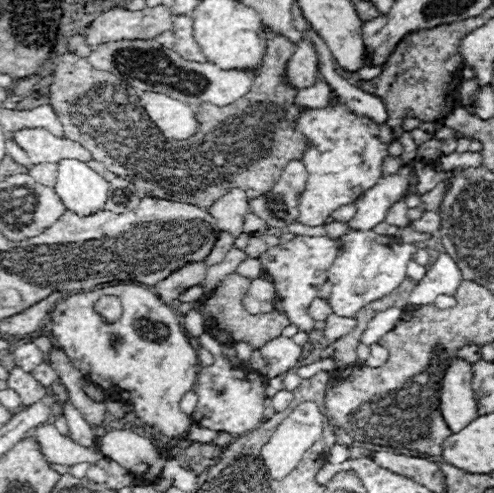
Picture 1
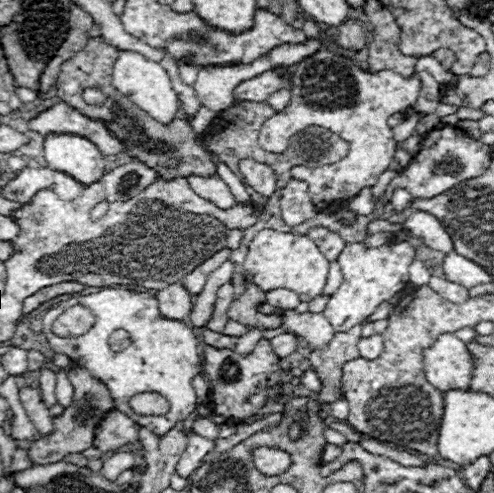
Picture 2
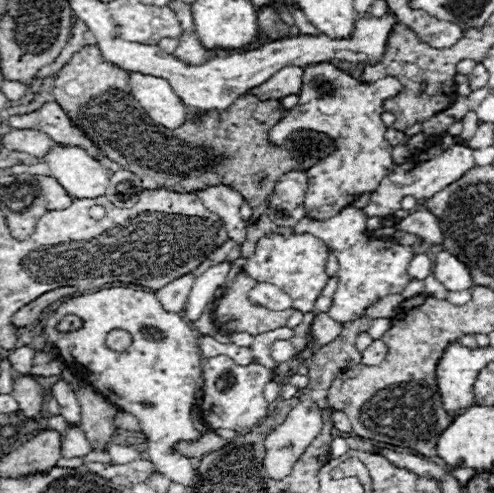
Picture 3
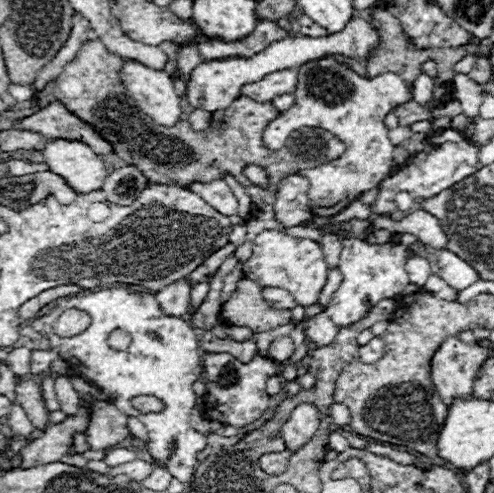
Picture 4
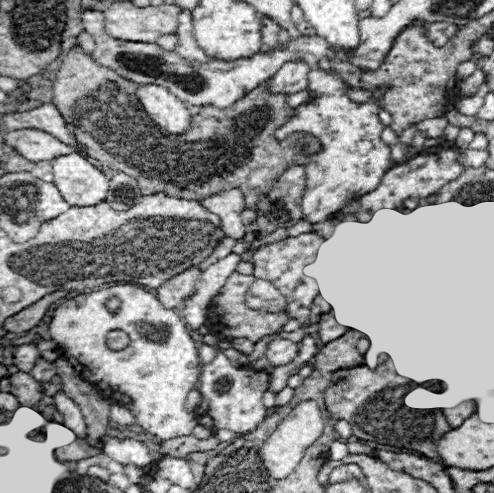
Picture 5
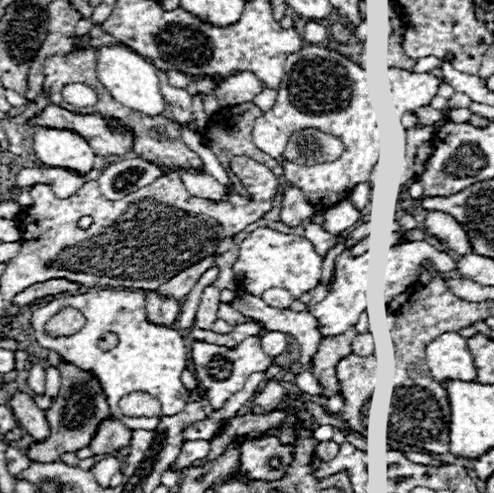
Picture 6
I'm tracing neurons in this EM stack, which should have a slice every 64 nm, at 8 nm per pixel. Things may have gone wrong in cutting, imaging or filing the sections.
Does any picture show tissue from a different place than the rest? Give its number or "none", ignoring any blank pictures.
none

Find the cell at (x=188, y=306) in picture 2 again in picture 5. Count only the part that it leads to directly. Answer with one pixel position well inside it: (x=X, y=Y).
(x=173, y=294)

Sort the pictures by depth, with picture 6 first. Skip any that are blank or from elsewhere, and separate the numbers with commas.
6, 2, 4, 3, 5, 1

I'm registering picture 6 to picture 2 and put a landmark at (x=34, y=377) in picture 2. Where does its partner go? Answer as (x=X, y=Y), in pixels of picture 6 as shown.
(x=24, y=378)

